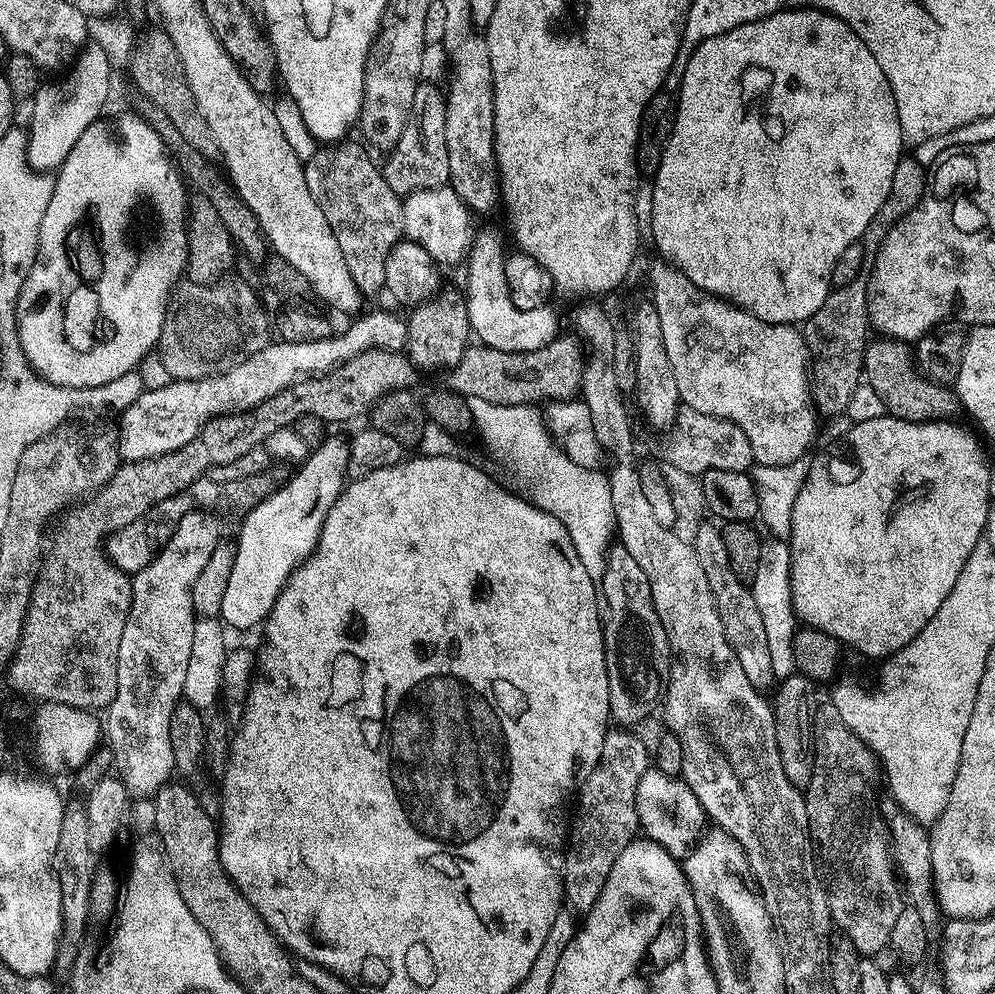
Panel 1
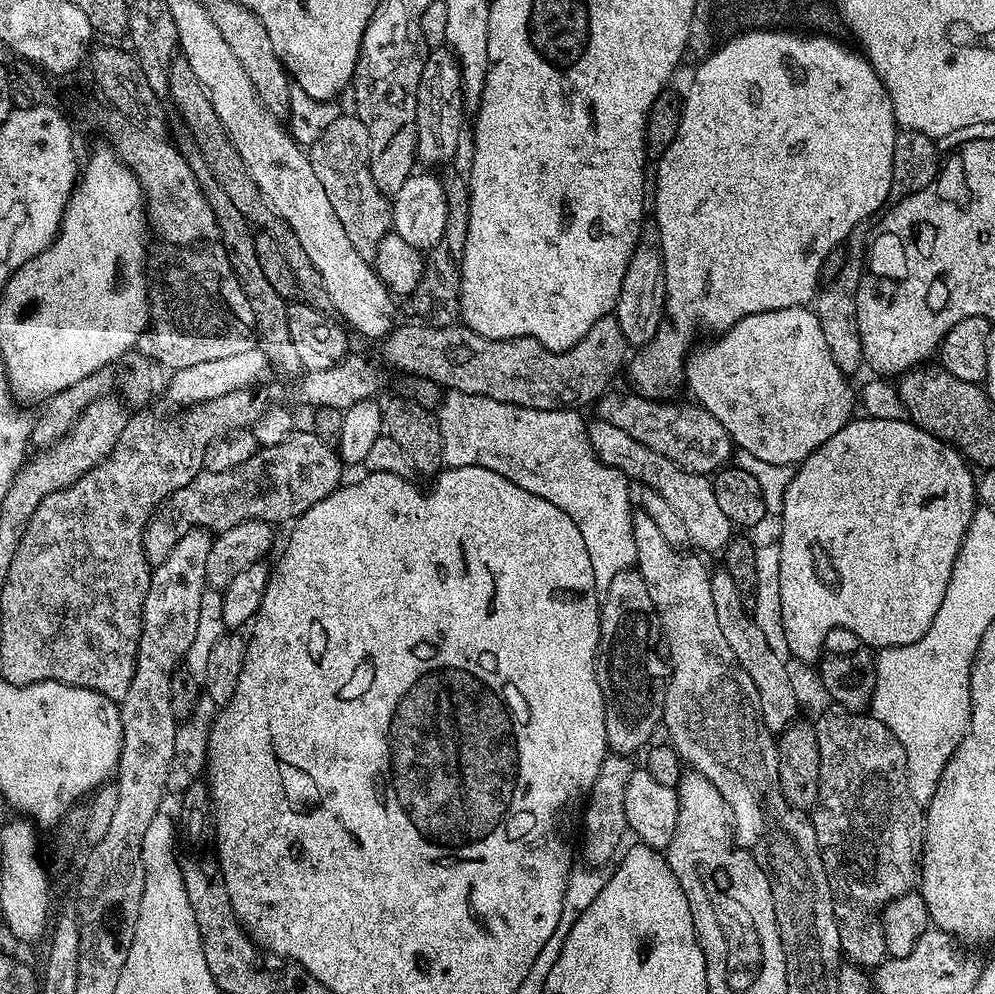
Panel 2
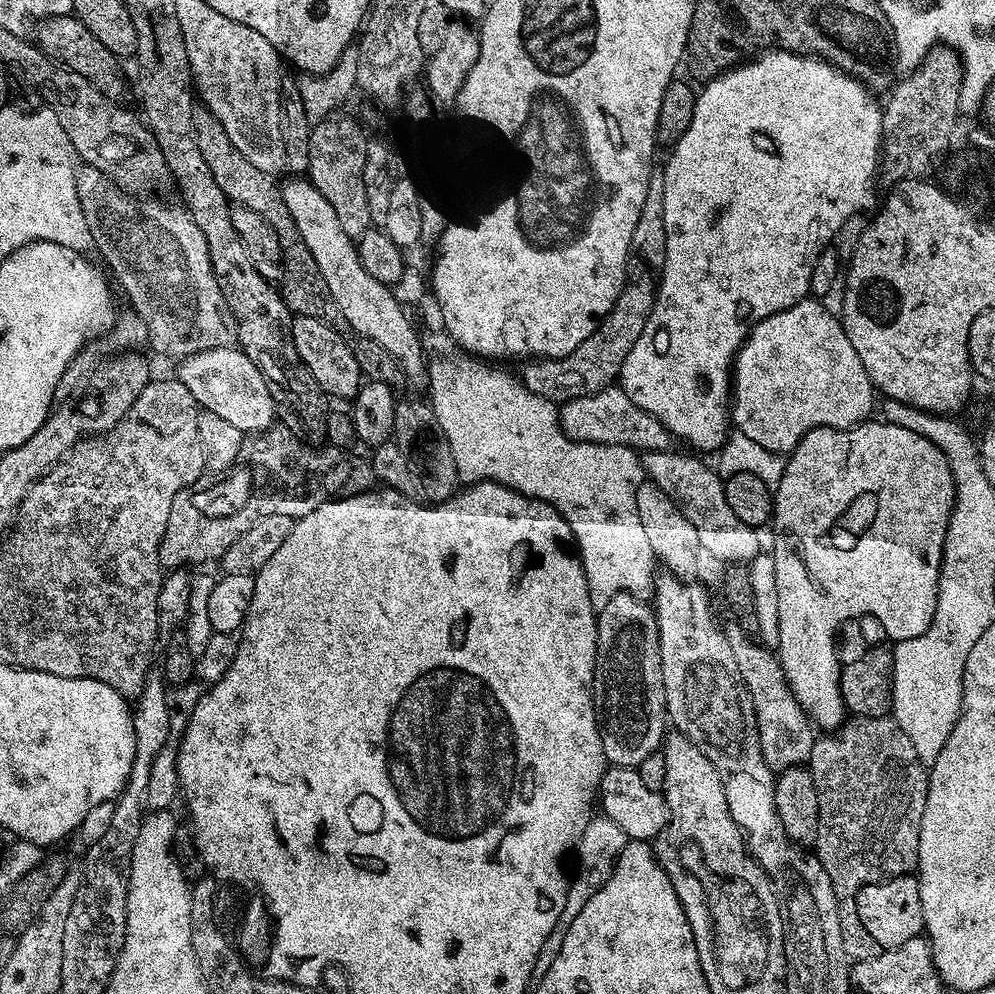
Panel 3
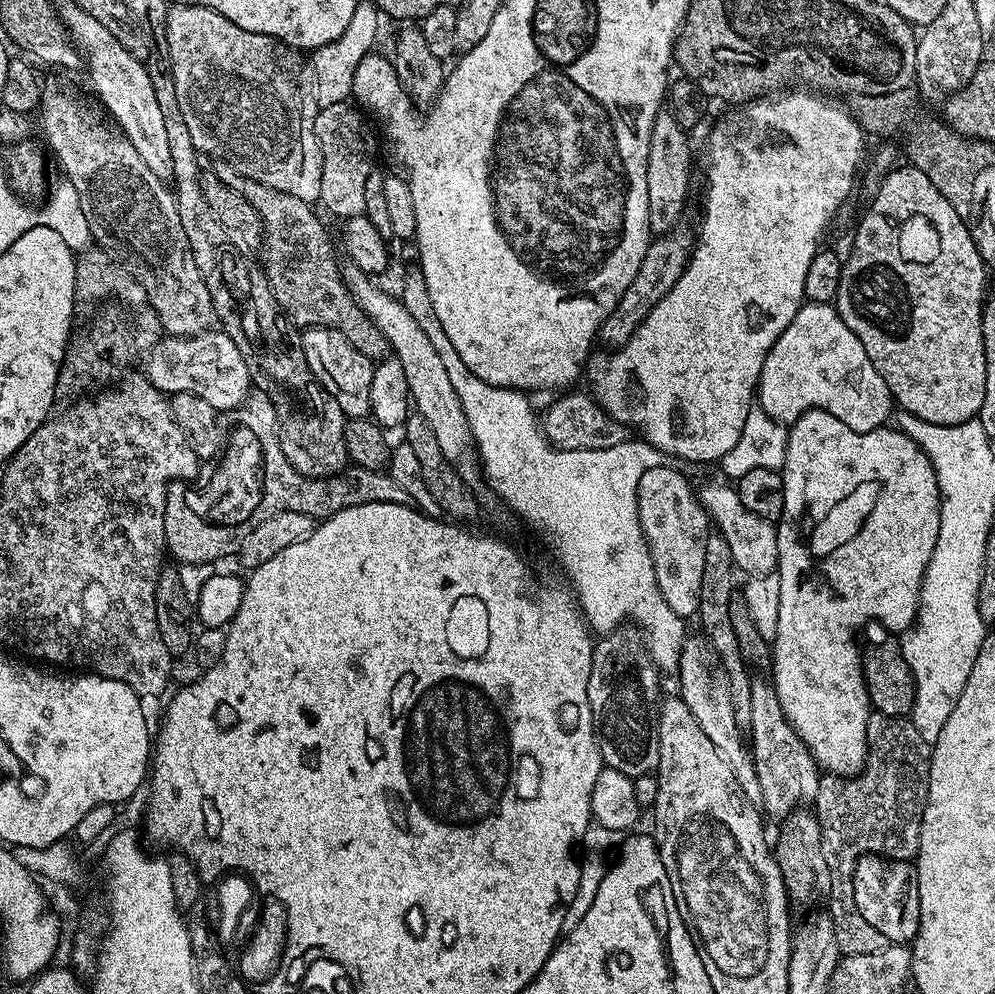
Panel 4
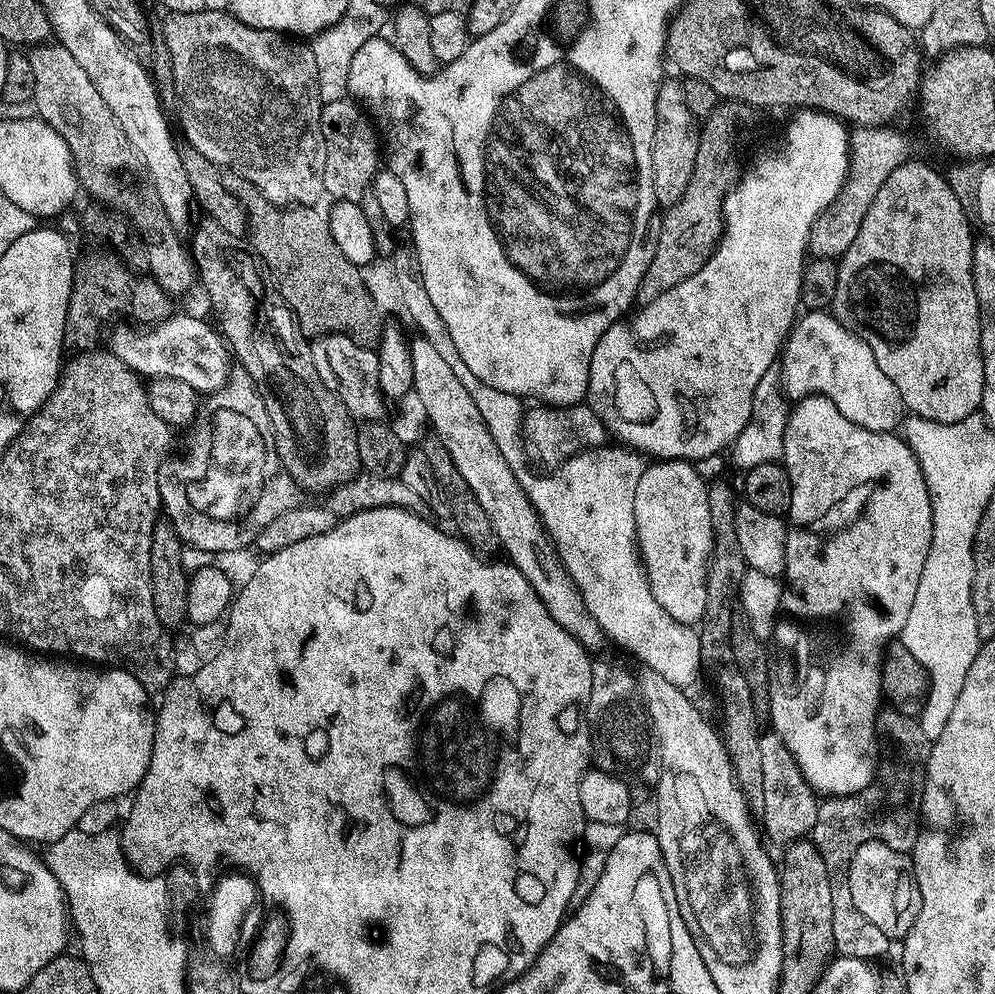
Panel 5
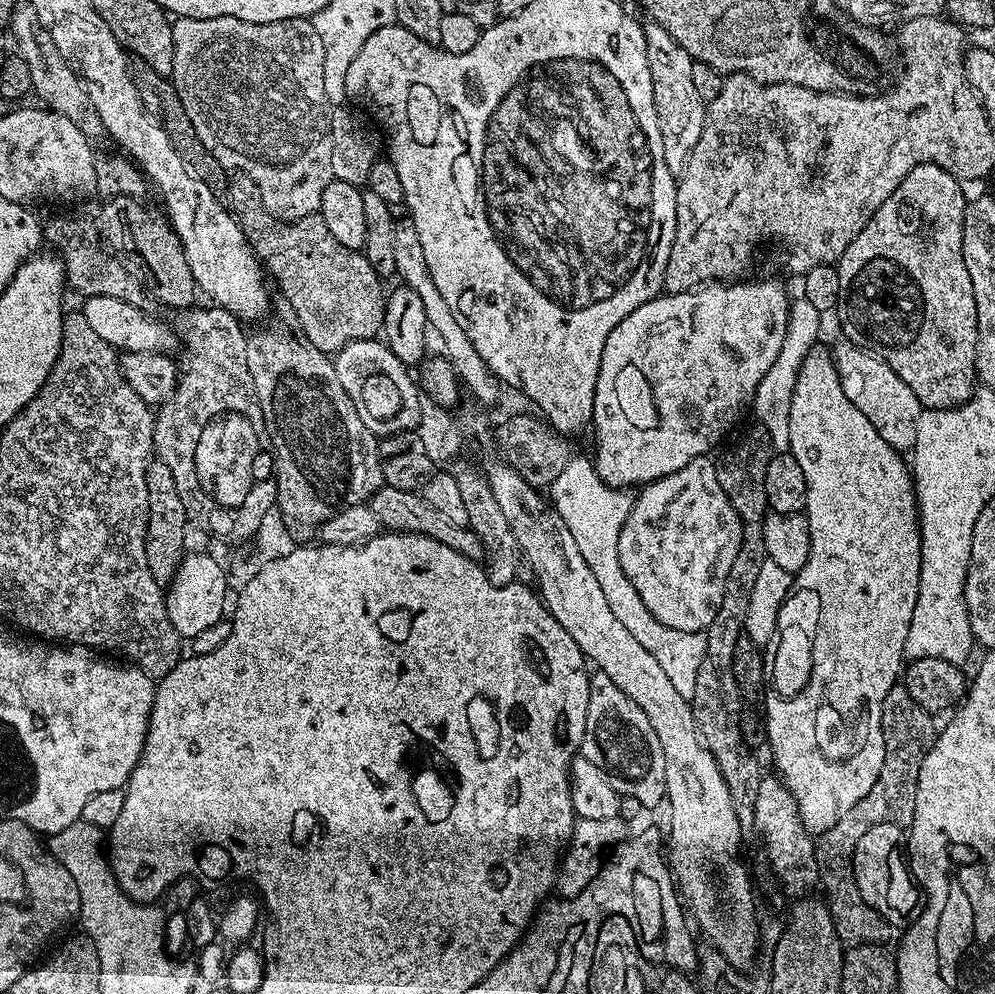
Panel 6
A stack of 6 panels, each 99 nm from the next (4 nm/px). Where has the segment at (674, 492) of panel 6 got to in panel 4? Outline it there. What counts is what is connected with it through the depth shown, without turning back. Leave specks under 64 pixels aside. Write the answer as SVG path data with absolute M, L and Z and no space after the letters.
M661 466L646 470L646 474L638 478L638 514L662 598L666 598L674 614L695 617L700 610L706 542L710 535L710 521L700 505L697 489L694 484L692 488L691 482L676 468Z

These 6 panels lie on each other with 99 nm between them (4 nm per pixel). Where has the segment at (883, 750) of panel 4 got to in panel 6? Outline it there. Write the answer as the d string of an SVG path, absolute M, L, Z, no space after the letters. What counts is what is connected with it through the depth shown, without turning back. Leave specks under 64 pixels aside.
M897 686L888 691L886 698L882 698L882 722L880 723L882 738L886 742L886 758L882 762L878 782L874 782L874 786L870 786L870 794L866 794L866 798L862 798L862 802L858 802L858 806L850 806L846 810L846 814L842 814L842 818L838 818L838 822L834 822L834 826L823 829L819 833L821 836L818 836L816 840L816 861L820 867L819 883L822 888L824 884L825 894L823 893L823 895L826 897L826 903L832 915L836 932L845 945L888 942L884 940L890 939L892 932L894 932L894 925L883 920L864 901L858 890L858 882L854 878L854 866L852 865L854 862L854 846L858 846L862 834L866 834L866 830L870 830L870 826L875 824L890 822L901 826L911 825L914 818L914 798L918 794L918 770L922 770L922 758L926 758L926 754L932 749L932 741L935 740L938 731L937 725L932 725L932 720L934 720L933 713L926 711L922 706L918 706L918 702L914 702L910 698L903 686Z

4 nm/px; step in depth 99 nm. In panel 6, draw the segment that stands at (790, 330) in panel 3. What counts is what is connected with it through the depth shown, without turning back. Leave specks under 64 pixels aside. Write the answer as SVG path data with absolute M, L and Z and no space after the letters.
M840 342L836 349L831 349L830 355L836 362L836 372L840 375L846 398L850 398L850 402L858 406L862 414L866 414L870 426L874 426L874 430L878 430L878 434L882 434L890 446L898 450L915 449L916 423L922 409L914 390L910 390L910 386L906 386L906 382L902 382L902 378L898 378L898 374L894 374L886 362L882 362L882 358L857 344Z

